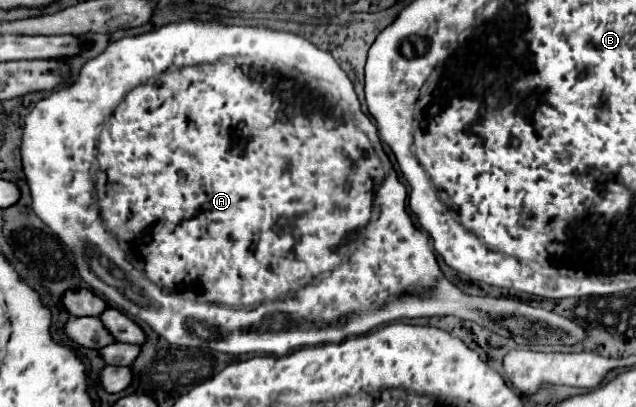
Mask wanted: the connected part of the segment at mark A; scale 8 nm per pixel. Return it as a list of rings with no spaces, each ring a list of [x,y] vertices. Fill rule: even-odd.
[[[188,19],[188,21],[178,21],[178,23],[166,23],[166,25],[158,27],[158,29],[152,29],[152,31],[148,31],[148,33],[142,33],[142,35],[136,35],[136,37],[122,37],[122,39],[110,43],[104,53],[100,53],[98,57],[94,57],[94,59],[90,59],[88,63],[84,63],[84,67],[80,69],[78,77],[74,79],[74,83],[50,91],[50,95],[46,95],[44,99],[40,99],[40,101],[34,105],[34,109],[26,115],[26,125],[24,125],[22,145],[20,145],[20,155],[22,155],[22,171],[24,171],[26,183],[28,183],[28,187],[30,187],[32,211],[62,239],[62,243],[68,247],[68,251],[74,253],[74,263],[76,263],[76,267],[78,267],[78,271],[80,271],[80,277],[90,285],[90,289],[94,289],[98,295],[102,295],[102,297],[108,301],[108,305],[118,307],[118,309],[122,309],[124,313],[128,313],[128,315],[132,315],[132,317],[136,317],[136,319],[142,319],[144,323],[148,323],[148,327],[150,327],[158,337],[164,337],[168,343],[174,343],[174,345],[180,345],[180,347],[214,349],[214,351],[228,353],[228,355],[244,355],[244,353],[262,351],[267,352],[269,355],[283,356],[288,351],[296,349],[296,347],[324,345],[324,343],[340,343],[340,341],[344,341],[346,337],[364,335],[364,333],[368,333],[368,331],[372,331],[372,329],[376,329],[376,327],[388,325],[388,323],[394,321],[394,319],[402,319],[402,317],[408,317],[408,319],[414,319],[414,317],[446,317],[446,315],[454,315],[454,317],[458,317],[458,319],[462,319],[462,321],[478,323],[480,327],[486,327],[486,329],[490,329],[490,331],[494,331],[494,333],[498,333],[498,335],[502,335],[502,337],[512,337],[518,345],[528,345],[528,347],[534,347],[534,345],[556,345],[556,343],[558,343],[558,345],[574,345],[574,343],[578,343],[578,341],[584,339],[582,327],[580,327],[578,323],[570,321],[570,319],[564,319],[564,317],[560,317],[560,315],[556,315],[556,313],[550,313],[550,311],[544,311],[544,309],[530,307],[530,305],[526,305],[526,303],[522,303],[522,301],[516,301],[516,299],[494,299],[494,297],[474,297],[474,295],[466,295],[464,291],[460,291],[454,283],[450,283],[450,281],[444,277],[444,273],[442,273],[440,267],[438,267],[435,252],[430,251],[430,247],[428,247],[428,235],[412,223],[412,219],[410,219],[410,215],[408,215],[408,211],[406,211],[406,186],[398,179],[398,175],[396,175],[392,163],[390,163],[388,156],[383,150],[376,124],[374,124],[371,118],[360,111],[360,101],[358,101],[358,97],[356,97],[356,93],[354,93],[354,87],[352,87],[348,75],[340,69],[340,65],[334,61],[334,57],[332,57],[330,53],[326,53],[326,51],[319,49],[316,45],[312,45],[306,38],[301,35],[296,35],[296,33],[290,33],[290,31],[270,29],[270,27],[262,27],[262,25],[248,27],[248,25],[226,25],[226,23],[220,23],[220,21]],[[96,165],[100,165],[100,173],[96,173],[96,193],[94,193],[94,189],[92,189],[92,169],[96,169]],[[348,237],[352,238],[352,241],[355,241],[355,239],[359,240],[358,249],[352,253],[352,257],[350,257],[348,263],[340,265],[338,249],[340,249],[342,245],[346,245],[346,239],[348,239]],[[300,287],[304,287],[304,293],[298,295],[296,289],[300,289]],[[132,289],[136,289],[136,297],[134,297],[136,301],[132,301],[132,297],[128,297],[128,295],[134,293]]]

